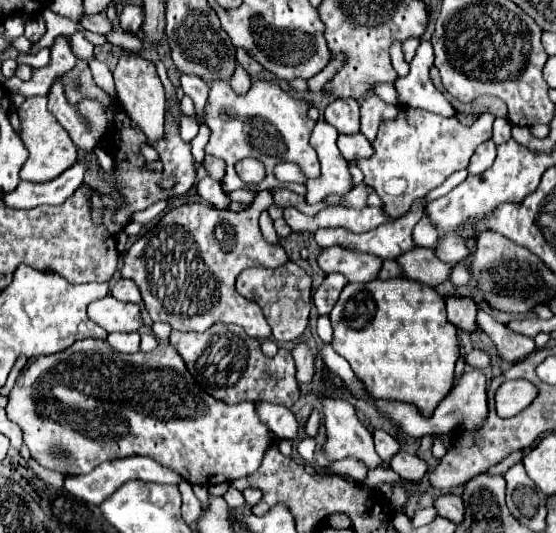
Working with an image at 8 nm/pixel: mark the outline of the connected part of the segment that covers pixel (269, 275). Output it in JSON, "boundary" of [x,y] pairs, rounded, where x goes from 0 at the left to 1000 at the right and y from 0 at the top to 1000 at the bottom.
{"boundary":[[[516,490],[495,505],[441,505],[426,520],[426,546],[473,580],[498,640],[527,640],[549,621],[559,583],[559,520],[534,493]]]}

